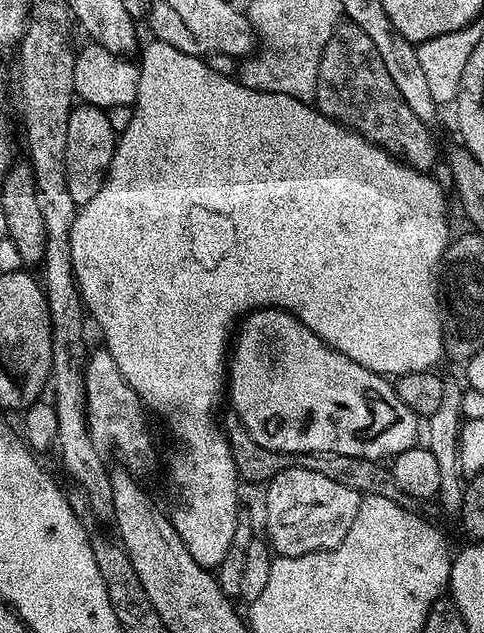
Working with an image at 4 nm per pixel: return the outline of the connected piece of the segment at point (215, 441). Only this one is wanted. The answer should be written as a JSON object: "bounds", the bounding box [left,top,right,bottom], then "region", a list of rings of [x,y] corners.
{"bounds":[71,38,453,570],"region":[[[154,38],[148,39],[148,41],[148,44],[146,41],[141,48],[143,57],[139,60],[139,80],[137,79],[135,84],[135,102],[133,105],[135,113],[132,114],[127,129],[124,132],[122,129],[118,133],[115,142],[115,153],[111,159],[107,176],[103,180],[101,190],[97,190],[97,194],[93,194],[93,198],[89,198],[89,202],[82,205],[75,214],[75,221],[71,230],[72,270],[75,272],[75,282],[78,285],[79,293],[82,296],[82,301],[90,319],[92,316],[99,323],[100,330],[103,331],[103,340],[107,343],[104,344],[105,351],[113,358],[113,362],[117,362],[117,370],[121,370],[121,374],[127,379],[129,386],[133,386],[133,390],[141,397],[144,405],[154,415],[156,412],[157,415],[164,416],[167,419],[167,428],[175,435],[175,440],[179,443],[172,450],[171,457],[167,460],[167,476],[171,479],[172,486],[179,491],[171,496],[171,508],[169,507],[171,524],[177,530],[177,534],[181,534],[181,542],[185,542],[189,554],[193,554],[195,561],[203,568],[215,570],[218,569],[219,564],[229,550],[230,542],[233,541],[234,528],[237,527],[241,517],[241,511],[239,511],[239,484],[241,485],[241,477],[237,466],[233,462],[233,454],[227,441],[227,434],[223,431],[217,416],[215,420],[215,411],[218,410],[219,403],[222,400],[224,403],[225,400],[225,361],[229,356],[229,333],[232,331],[233,325],[244,314],[256,308],[284,308],[286,312],[291,312],[294,316],[297,316],[305,326],[309,326],[309,330],[313,330],[313,334],[320,336],[326,344],[330,344],[332,348],[336,348],[338,352],[345,354],[353,362],[365,366],[370,372],[378,372],[380,376],[398,378],[405,374],[429,372],[438,369],[438,364],[445,360],[445,349],[443,347],[441,296],[437,291],[437,273],[440,271],[443,256],[447,252],[447,245],[453,239],[453,231],[451,232],[451,224],[447,221],[447,204],[443,201],[443,188],[431,177],[431,174],[418,168],[412,168],[411,165],[405,164],[401,160],[396,160],[394,156],[389,155],[378,144],[373,144],[359,133],[344,128],[342,124],[330,120],[328,116],[322,116],[319,109],[311,104],[303,104],[297,98],[285,94],[273,94],[272,92],[262,92],[256,88],[246,88],[246,86],[239,83],[238,79],[231,77],[230,80],[229,77],[222,76],[217,69],[210,68],[207,65],[210,63],[206,59],[185,54],[181,50],[177,50],[177,46],[169,46],[165,42]]]}

